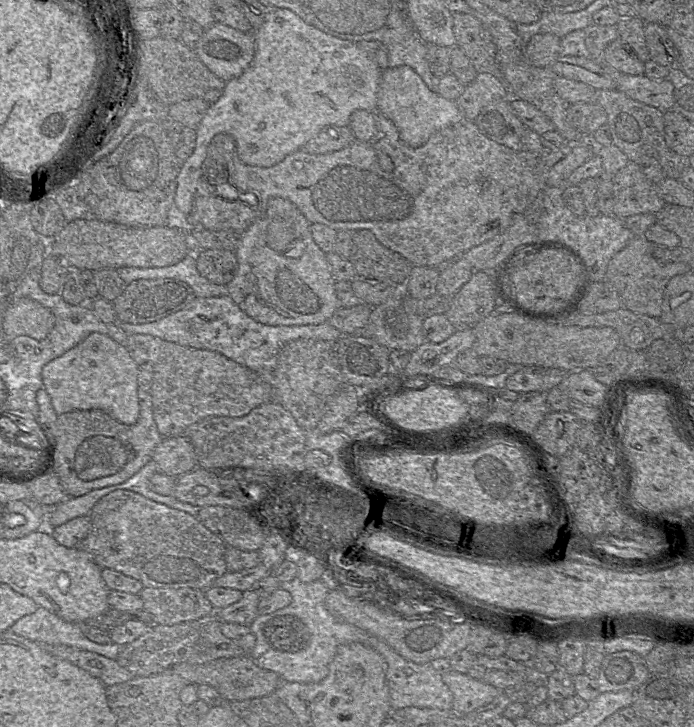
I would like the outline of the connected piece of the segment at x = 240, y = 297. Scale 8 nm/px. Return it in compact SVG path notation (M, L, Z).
M274 197L268 200L264 214L238 235L234 251L238 271L226 288L233 301L253 320L269 326L323 324L340 308L335 292L336 281L326 254L312 237L310 224L291 201Z

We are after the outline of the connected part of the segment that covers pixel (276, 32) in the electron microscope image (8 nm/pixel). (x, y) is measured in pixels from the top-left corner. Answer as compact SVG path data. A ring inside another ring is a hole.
M269 8L262 24L252 33L254 57L250 66L239 77L227 81L222 95L210 104L196 127L194 151L180 166L174 205L186 216L192 211L198 186L208 178L208 175L204 175L205 158L207 147L215 135L231 135L236 143L238 157L244 164L268 168L302 149L325 126L348 126L354 111L377 110L377 92L382 70L356 43L321 31L286 8Z

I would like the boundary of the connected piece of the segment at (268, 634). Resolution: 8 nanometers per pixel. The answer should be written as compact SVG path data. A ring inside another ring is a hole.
M292 615L272 618L265 624L263 634L271 647L285 652L302 650L310 639L307 626Z

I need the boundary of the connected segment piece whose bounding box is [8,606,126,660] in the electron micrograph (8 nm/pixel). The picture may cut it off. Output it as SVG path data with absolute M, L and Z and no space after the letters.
M38 606L34 613L21 617L8 631L37 643L67 645L114 660L126 646L93 642L84 635L81 624L65 621L42 606Z

